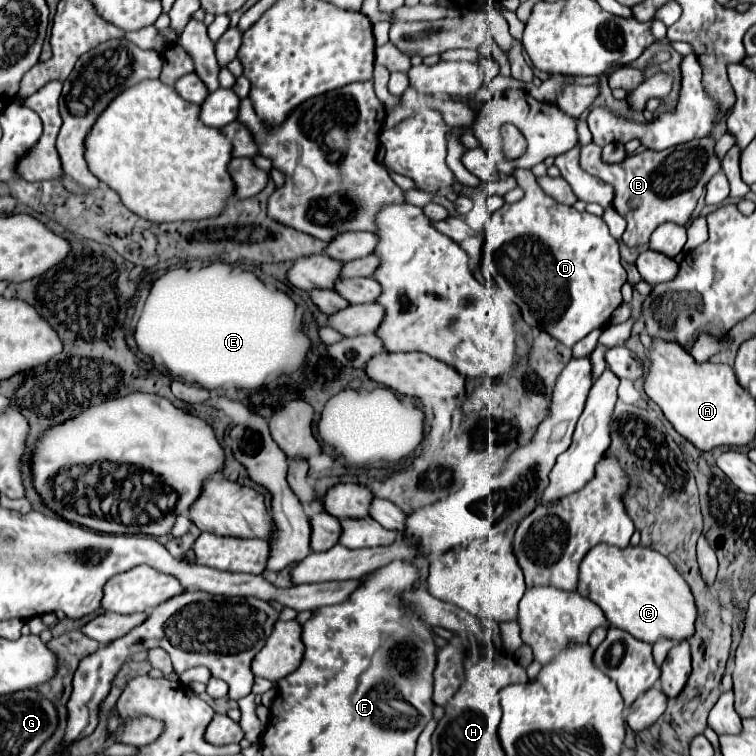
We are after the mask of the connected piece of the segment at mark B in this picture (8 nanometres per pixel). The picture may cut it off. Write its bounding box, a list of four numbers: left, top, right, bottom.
[579,135,721,247]

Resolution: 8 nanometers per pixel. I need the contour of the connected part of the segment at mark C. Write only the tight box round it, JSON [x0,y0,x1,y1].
[577,543,697,643]

